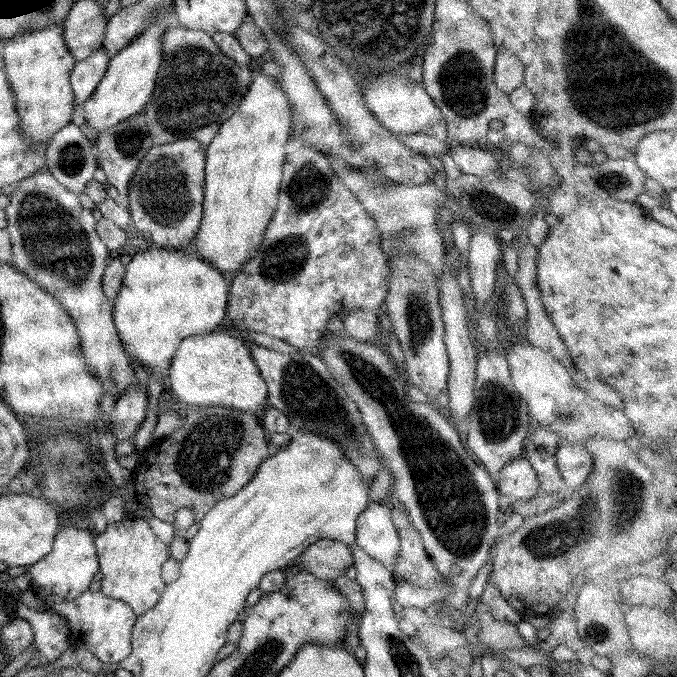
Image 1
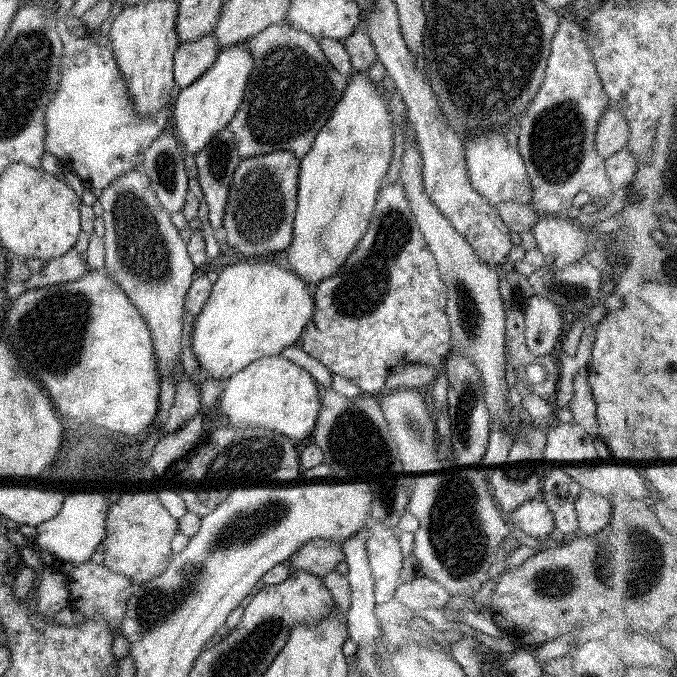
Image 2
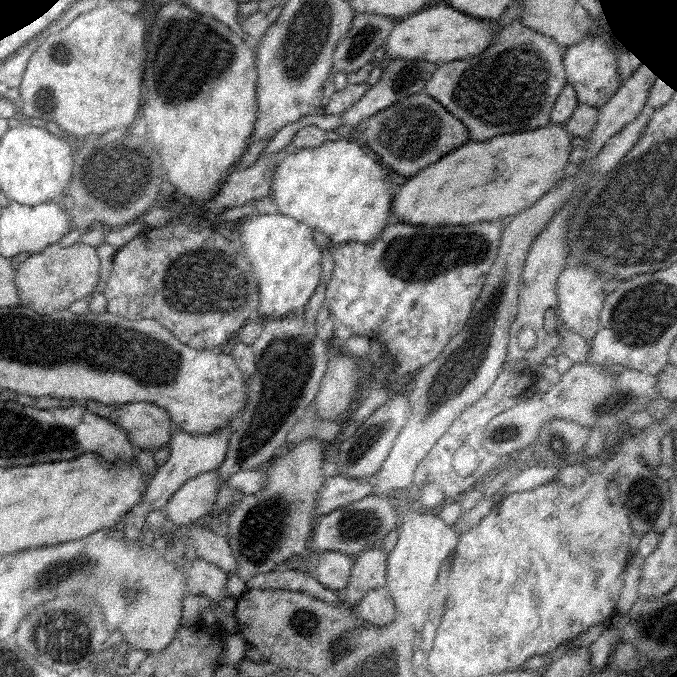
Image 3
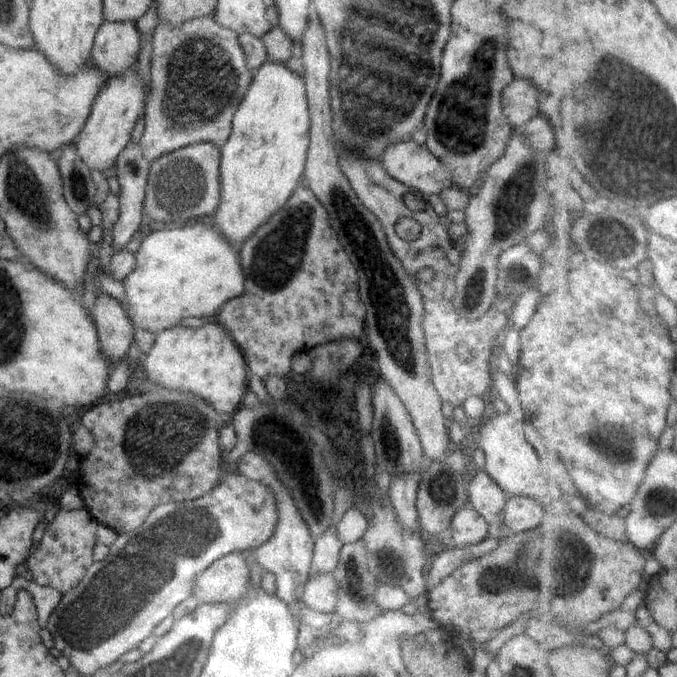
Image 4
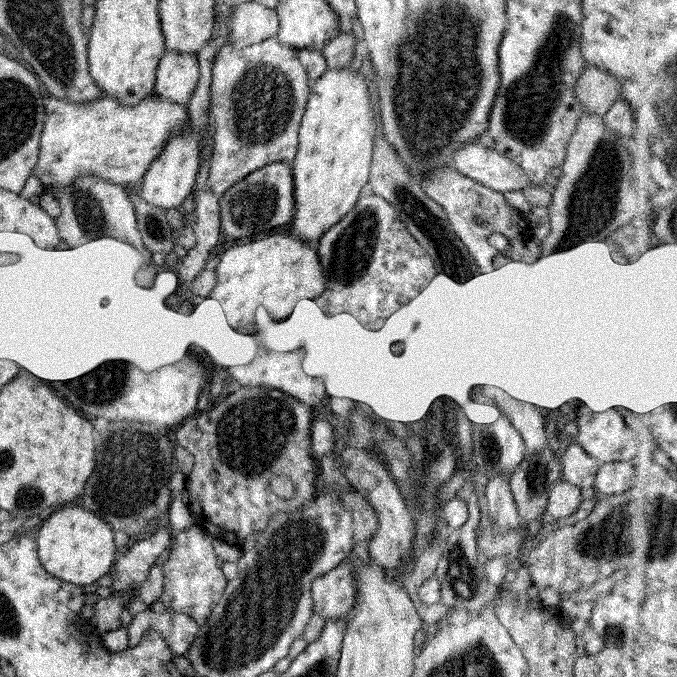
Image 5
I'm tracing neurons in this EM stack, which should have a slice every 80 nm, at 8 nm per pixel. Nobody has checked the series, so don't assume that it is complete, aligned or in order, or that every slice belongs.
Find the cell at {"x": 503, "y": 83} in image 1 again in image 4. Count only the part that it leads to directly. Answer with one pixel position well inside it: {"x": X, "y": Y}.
{"x": 520, "y": 107}

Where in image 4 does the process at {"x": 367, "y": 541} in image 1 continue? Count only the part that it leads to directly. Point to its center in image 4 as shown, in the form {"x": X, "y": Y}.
{"x": 320, "y": 592}

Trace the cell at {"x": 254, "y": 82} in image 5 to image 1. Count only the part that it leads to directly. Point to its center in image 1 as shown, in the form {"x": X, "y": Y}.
{"x": 196, "y": 91}

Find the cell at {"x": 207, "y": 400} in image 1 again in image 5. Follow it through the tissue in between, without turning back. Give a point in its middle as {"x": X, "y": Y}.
{"x": 285, "y": 357}

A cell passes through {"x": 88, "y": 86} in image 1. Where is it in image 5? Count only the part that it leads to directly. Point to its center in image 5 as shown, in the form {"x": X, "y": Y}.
{"x": 178, "y": 76}

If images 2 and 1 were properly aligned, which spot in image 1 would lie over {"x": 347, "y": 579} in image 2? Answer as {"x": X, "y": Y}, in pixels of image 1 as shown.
{"x": 349, "y": 580}

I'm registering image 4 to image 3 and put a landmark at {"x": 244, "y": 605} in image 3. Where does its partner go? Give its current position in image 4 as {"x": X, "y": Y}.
{"x": 436, "y": 618}

